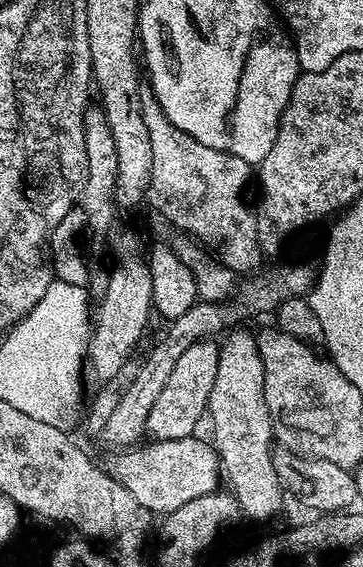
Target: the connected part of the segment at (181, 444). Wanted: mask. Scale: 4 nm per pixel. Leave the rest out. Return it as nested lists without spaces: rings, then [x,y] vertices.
[[[195,435],[185,437],[184,439],[150,441],[137,446],[131,446],[124,450],[112,453],[104,467],[110,477],[116,479],[122,486],[127,487],[128,491],[135,496],[136,501],[146,509],[149,514],[160,513],[167,515],[176,511],[200,495],[210,494],[217,490],[220,485],[220,462],[218,453],[215,451],[213,444],[209,440],[200,439],[201,436]]]

